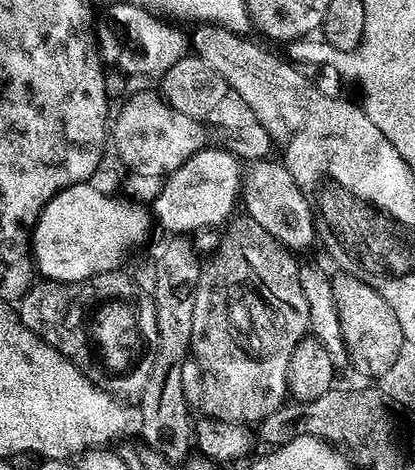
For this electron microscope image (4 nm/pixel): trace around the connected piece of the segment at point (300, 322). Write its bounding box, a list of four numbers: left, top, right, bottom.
[190,219,310,423]

